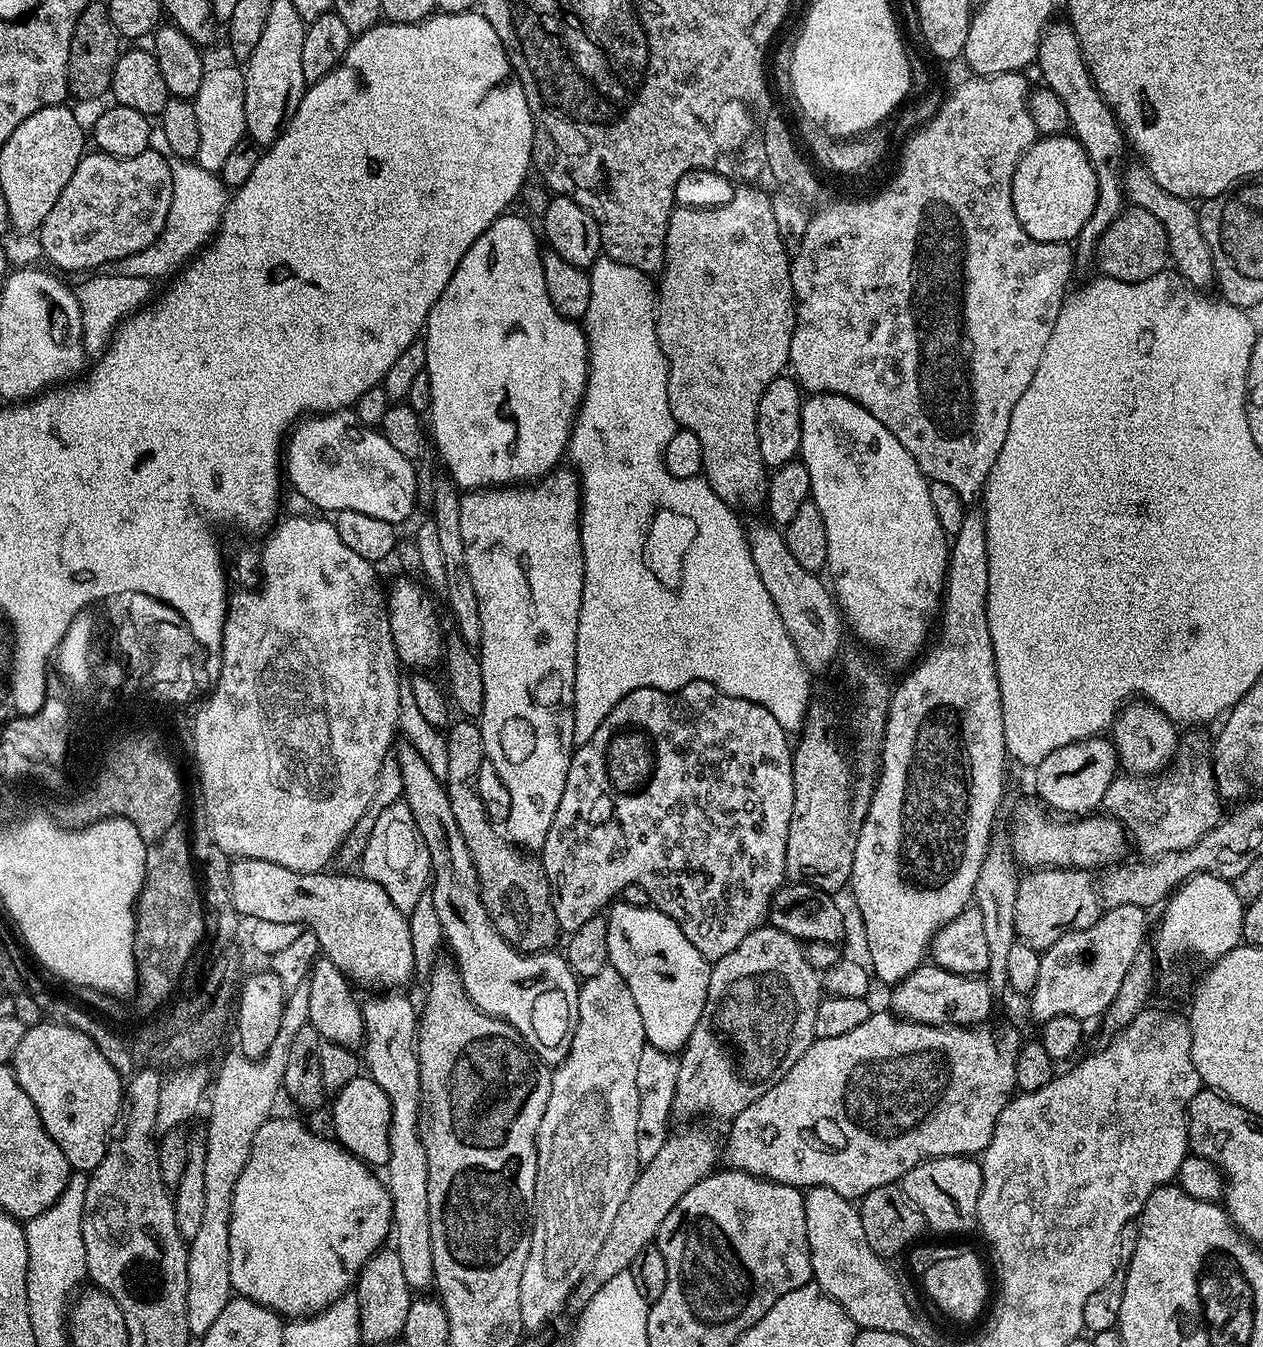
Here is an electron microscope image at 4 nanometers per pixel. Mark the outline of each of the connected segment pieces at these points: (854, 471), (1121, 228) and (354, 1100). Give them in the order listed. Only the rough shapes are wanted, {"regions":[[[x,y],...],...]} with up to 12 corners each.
{"regions":[[[858,402],[800,405],[845,625],[907,665],[942,608],[926,473]],[[1125,207],[1096,243],[1103,275],[1131,284],[1165,271],[1162,222]],[[361,1074],[335,1093],[335,1139],[369,1166],[390,1158],[392,1106]]]}

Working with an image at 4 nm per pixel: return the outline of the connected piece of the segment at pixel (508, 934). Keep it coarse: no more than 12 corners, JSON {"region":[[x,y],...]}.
{"region":[[479,723],[447,729],[446,787],[502,938],[526,953],[561,930],[535,855],[496,833],[476,775]]}

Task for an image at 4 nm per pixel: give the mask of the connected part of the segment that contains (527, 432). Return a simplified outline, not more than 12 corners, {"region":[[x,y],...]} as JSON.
{"region":[[530,221],[462,254],[422,333],[460,490],[565,459],[588,337]]}

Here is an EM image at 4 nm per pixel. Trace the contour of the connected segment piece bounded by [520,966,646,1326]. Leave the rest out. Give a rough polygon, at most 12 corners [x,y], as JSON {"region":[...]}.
{"region":[[580,984],[536,1135],[525,1326],[592,1269],[636,1176],[630,986]]}

